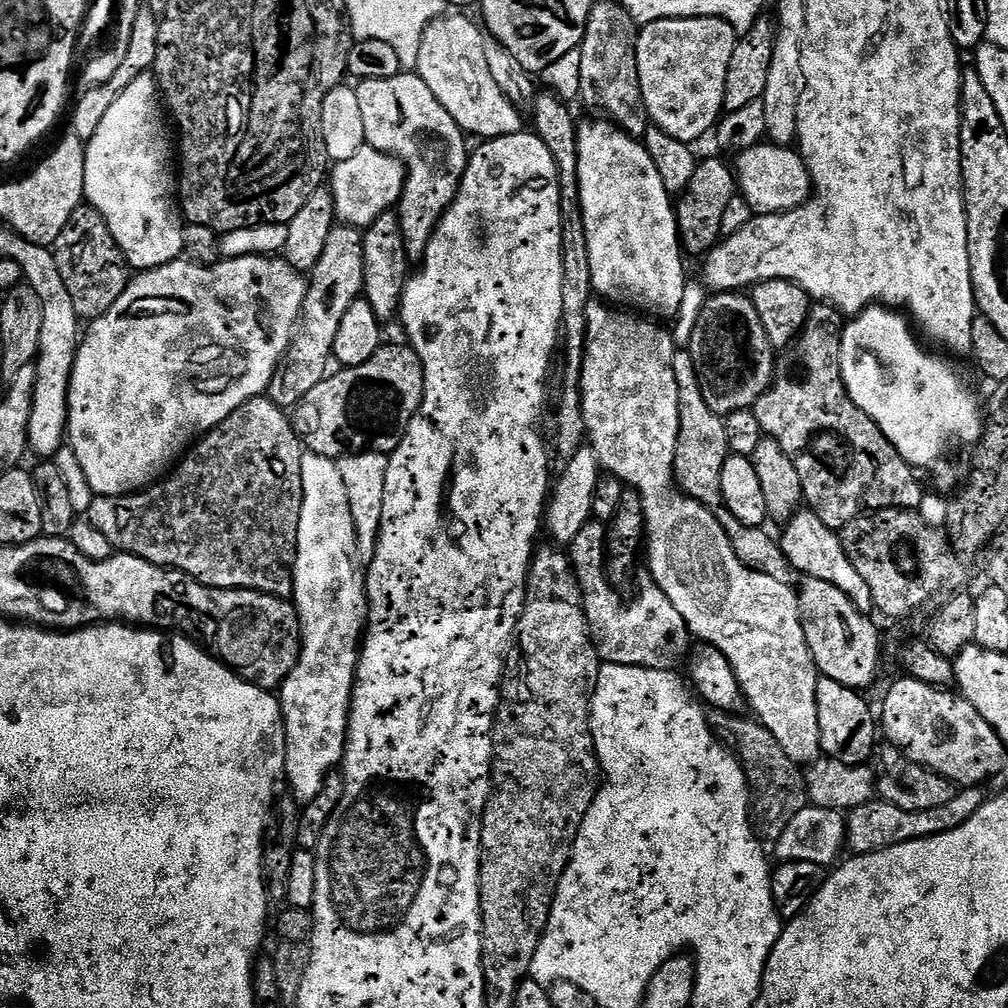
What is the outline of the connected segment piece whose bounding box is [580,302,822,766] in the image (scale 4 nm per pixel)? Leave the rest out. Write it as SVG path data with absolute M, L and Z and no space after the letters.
M591 302L586 306L586 342L584 343L584 361L582 362L582 374L580 375L580 393L582 394L582 412L586 418L586 430L588 431L587 443L593 452L596 453L596 459L600 461L601 469L609 476L617 476L621 482L629 489L634 490L640 496L640 501L644 504L644 526L646 529L646 556L648 552L648 568L652 580L674 602L674 610L682 614L689 632L697 641L709 644L718 649L726 658L728 665L732 667L734 678L742 690L747 707L753 708L755 719L759 720L760 725L770 734L774 734L776 744L786 750L788 757L798 766L811 766L821 759L820 735L818 734L818 702L816 701L816 681L818 673L816 663L806 646L806 634L802 634L802 622L800 621L800 611L796 601L797 593L792 584L783 584L778 582L778 578L770 578L761 572L750 570L734 554L734 546L726 534L724 527L718 522L716 515L706 506L702 506L698 501L691 500L689 496L684 495L679 487L674 483L674 454L678 446L678 382L674 378L672 363L674 354L678 350L678 345L674 339L673 333L664 328L659 328L659 323L645 318L640 314L633 314L628 310L617 310L604 302Z

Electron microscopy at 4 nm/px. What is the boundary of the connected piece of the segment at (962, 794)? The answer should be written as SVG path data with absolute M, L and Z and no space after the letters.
M983 787L960 788L942 806L934 806L934 810L902 810L902 806L894 806L890 802L879 798L873 798L867 804L853 808L847 813L846 823L848 834L846 848L849 853L865 856L878 850L886 850L890 846L898 846L902 842L930 838L938 834L946 834L962 822L966 822L981 808L986 799Z

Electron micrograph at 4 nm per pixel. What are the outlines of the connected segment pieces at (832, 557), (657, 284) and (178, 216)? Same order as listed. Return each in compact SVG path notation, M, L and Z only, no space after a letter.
M801 510L783 525L782 532L784 537L781 535L778 540L780 549L797 573L822 578L822 582L838 586L838 590L842 590L842 594L846 594L846 598L850 598L850 602L854 602L854 606L860 612L868 614L873 611L870 586L866 586L862 574L854 570L854 562L850 562L846 550L841 546L839 535L826 527L822 518L818 518L810 510Z
M588 118L592 120L588 120L585 124L581 123L579 127L577 127L577 176L578 182L580 183L580 200L581 200L581 210L584 215L585 220L585 230L586 230L586 243L589 247L589 258L590 258L590 278L592 279L592 290L593 293L601 301L607 302L612 306L623 306L628 310L635 310L640 314L647 314L652 318L660 318L656 316L668 316L668 318L675 317L676 313L679 312L680 307L682 306L682 298L684 297L684 290L686 287L686 279L684 280L684 260L686 261L685 253L682 251L680 247L680 231L678 230L678 226L676 225L676 214L674 211L674 200L673 197L669 196L668 191L666 190L666 186L662 186L662 177L658 174L658 170L654 166L654 161L650 159L650 154L644 149L643 143L637 137L632 136L629 132L624 132L618 125L612 123L611 120L606 120L603 118Z
M145 74L134 78L122 94L114 101L114 106L106 110L106 118L98 130L94 130L94 138L87 141L86 182L84 195L87 203L97 208L118 246L122 250L129 269L147 270L161 268L174 263L184 255L184 225L181 209L178 207L174 189L178 180L174 175L174 144L168 141L168 132L164 129L166 112L162 107L162 97L156 87L156 77Z

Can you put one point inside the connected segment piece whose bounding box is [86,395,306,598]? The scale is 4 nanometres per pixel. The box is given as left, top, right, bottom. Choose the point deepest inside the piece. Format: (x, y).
(229, 516)

